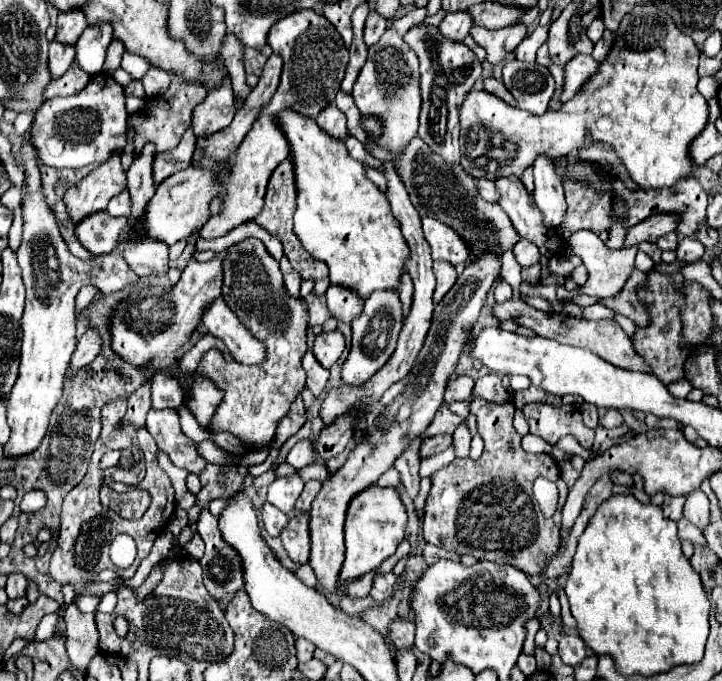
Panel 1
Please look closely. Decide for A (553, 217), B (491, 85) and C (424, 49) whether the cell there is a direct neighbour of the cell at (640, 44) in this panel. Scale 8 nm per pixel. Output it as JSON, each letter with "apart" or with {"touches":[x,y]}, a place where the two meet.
{"A":{"touches":[544,154]},"B":{"touches":[499,98]},"C":{"touches":[459,125]}}

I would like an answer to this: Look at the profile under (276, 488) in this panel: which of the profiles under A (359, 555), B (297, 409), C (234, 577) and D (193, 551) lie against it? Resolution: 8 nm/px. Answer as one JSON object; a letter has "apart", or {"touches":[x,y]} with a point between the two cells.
{"A":"apart","B":"apart","C":"apart","D":"apart"}

